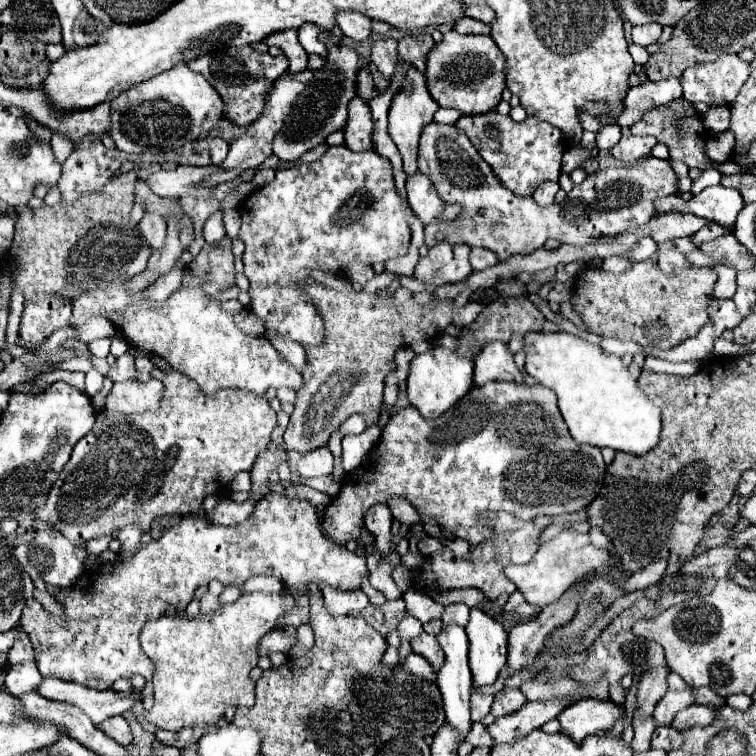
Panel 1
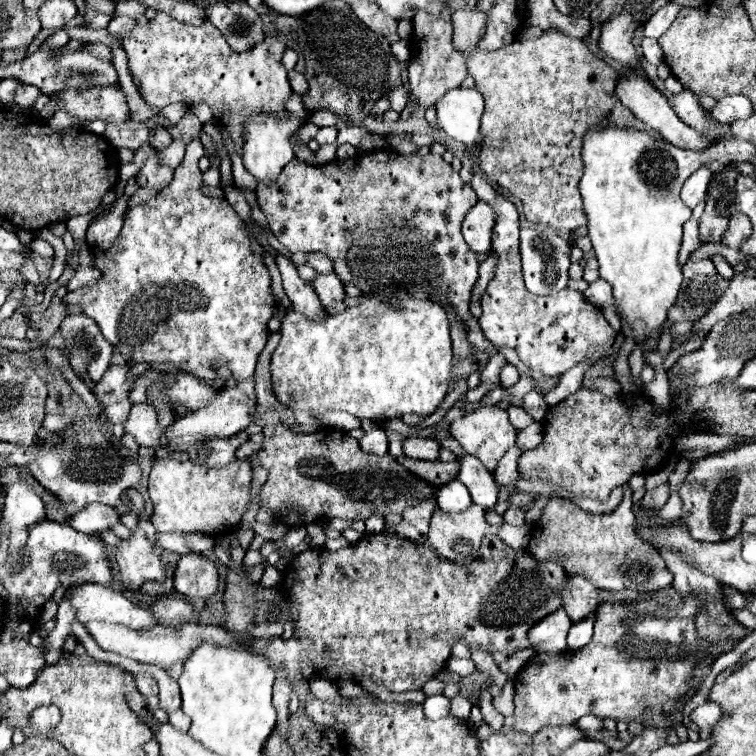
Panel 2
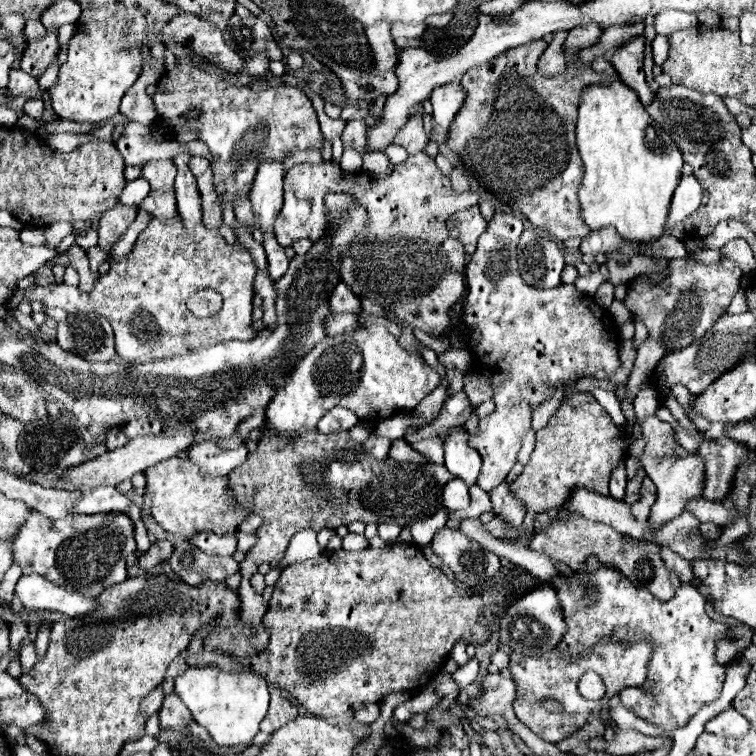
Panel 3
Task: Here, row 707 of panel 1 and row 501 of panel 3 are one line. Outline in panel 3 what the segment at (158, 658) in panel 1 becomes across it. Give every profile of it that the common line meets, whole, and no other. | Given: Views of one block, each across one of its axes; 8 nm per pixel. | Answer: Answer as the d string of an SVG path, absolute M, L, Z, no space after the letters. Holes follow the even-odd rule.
M188 458L164 460L162 464L154 464L146 470L148 490L152 492L152 516L154 520L170 534L192 538L200 532L226 534L236 532L236 526L252 514L250 502L238 504L232 508L228 504L228 480L202 476L200 468Z

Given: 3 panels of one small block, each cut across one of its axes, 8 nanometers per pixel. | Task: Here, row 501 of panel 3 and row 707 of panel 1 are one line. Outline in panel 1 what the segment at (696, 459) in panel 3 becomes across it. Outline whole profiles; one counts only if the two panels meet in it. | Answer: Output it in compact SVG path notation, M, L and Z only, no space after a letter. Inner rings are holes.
M686 688L686 690L668 690L666 696L656 704L656 710L654 710L654 720L658 726L668 726L670 720L682 710L682 708L688 708L690 704L696 704L694 700L694 688Z

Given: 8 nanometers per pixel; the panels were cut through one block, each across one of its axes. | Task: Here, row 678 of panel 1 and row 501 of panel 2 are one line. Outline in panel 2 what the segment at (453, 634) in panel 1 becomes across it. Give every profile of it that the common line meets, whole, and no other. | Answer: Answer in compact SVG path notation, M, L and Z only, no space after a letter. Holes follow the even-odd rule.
M452 480L450 484L444 484L438 490L436 502L438 502L438 508L442 508L444 512L462 512L472 504L472 498L468 488L462 482Z

